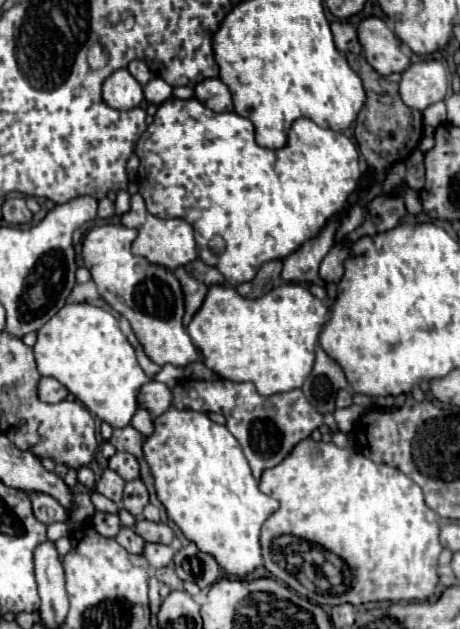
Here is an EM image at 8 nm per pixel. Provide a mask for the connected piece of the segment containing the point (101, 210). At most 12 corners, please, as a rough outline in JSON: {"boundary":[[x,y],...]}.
{"boundary":[[109,198],[99,200],[97,216],[107,220],[115,214]]}

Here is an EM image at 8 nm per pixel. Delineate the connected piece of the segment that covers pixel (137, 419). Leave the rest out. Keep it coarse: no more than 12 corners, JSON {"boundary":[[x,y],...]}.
{"boundary":[[139,408],[131,418],[131,426],[143,436],[153,432],[153,418]]}

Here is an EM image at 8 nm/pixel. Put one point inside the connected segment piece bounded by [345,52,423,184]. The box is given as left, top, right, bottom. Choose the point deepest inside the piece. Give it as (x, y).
(386, 128)

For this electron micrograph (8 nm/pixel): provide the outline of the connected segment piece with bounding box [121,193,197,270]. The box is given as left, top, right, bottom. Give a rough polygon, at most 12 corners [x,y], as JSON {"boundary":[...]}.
{"boundary":[[139,193],[121,216],[133,254],[175,270],[197,258],[193,228],[151,216]]}

